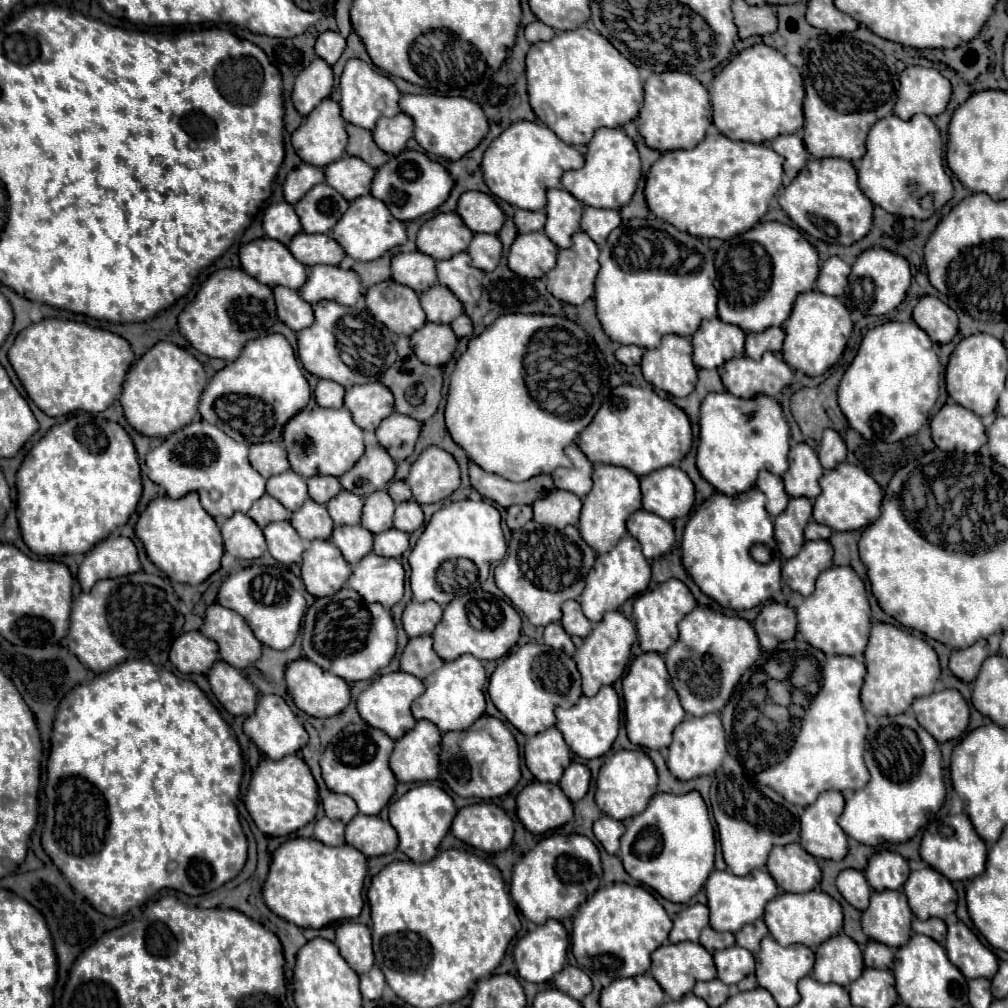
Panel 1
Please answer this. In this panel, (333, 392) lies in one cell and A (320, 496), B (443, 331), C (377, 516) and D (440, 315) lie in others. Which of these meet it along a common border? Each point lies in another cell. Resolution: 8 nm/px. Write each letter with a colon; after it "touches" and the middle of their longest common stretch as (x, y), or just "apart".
A: apart
B: apart
C: apart
D: apart

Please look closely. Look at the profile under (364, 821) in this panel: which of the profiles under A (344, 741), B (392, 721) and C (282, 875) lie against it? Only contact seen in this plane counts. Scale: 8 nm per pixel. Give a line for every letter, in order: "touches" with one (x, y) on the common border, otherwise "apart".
A: touches (368, 814)
B: apart
C: touches (357, 848)

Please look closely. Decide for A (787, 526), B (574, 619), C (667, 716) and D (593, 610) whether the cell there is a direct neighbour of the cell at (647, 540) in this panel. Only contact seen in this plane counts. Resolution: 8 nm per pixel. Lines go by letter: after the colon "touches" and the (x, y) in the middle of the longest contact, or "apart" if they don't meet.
A: apart
B: apart
C: apart
D: touches (639, 545)

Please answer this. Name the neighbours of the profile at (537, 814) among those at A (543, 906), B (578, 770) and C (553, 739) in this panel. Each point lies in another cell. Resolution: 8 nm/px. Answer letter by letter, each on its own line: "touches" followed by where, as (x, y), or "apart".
A: touches (549, 833)
B: touches (564, 793)
C: touches (546, 781)

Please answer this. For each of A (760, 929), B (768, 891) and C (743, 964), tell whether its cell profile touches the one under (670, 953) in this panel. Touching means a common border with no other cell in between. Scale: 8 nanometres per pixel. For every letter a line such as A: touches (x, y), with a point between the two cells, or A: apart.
A: apart
B: apart
C: touches (714, 965)

